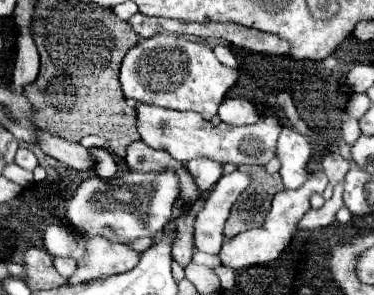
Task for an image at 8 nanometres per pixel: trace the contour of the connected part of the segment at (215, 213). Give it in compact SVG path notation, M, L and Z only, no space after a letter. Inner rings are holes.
M241 171L223 175L213 193L203 203L195 221L195 249L217 255L223 245L223 225L229 217L229 209L235 199L249 185L249 177Z

